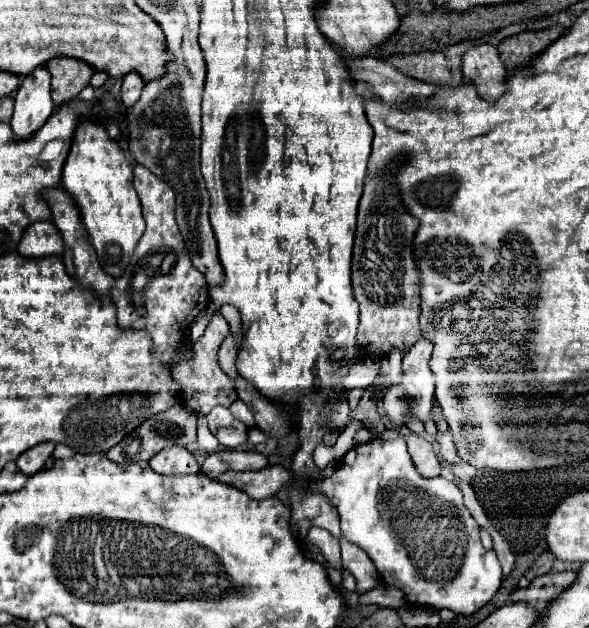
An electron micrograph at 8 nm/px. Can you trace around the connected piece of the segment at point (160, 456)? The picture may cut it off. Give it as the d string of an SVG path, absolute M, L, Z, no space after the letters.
M172 446L172 448L164 448L164 452L158 452L152 460L150 466L154 472L158 474L198 474L200 466L194 458L194 454L186 448L180 446Z

